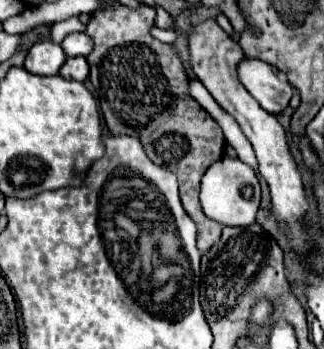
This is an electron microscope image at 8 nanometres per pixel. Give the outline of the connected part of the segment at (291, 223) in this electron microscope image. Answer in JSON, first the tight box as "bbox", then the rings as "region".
{"bbox":[189,20,307,254],"region":[[[205,20],[191,28],[189,50],[191,50],[191,68],[197,74],[197,78],[211,92],[211,96],[217,100],[217,104],[237,120],[243,134],[253,144],[253,150],[255,150],[255,156],[259,162],[259,172],[271,188],[271,210],[275,212],[275,216],[279,220],[279,228],[291,236],[291,246],[295,252],[299,252],[299,254],[305,252],[307,234],[301,230],[301,220],[307,210],[303,178],[297,170],[293,156],[289,154],[289,144],[287,144],[283,126],[277,122],[277,118],[273,114],[263,110],[259,106],[259,102],[247,92],[247,88],[237,80],[235,66],[239,60],[245,58],[245,54],[241,52],[241,46],[229,34],[225,34],[225,30],[215,20]]]}

